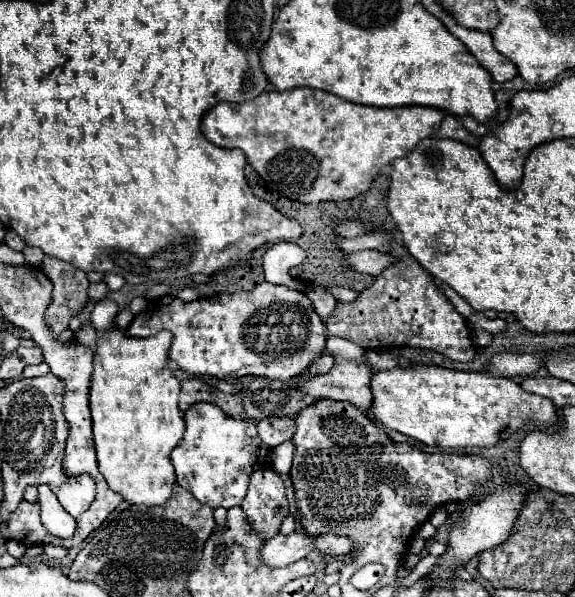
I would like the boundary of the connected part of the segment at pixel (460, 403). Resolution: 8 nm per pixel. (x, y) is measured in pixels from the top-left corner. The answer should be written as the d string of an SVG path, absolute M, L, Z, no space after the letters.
M411 366L375 372L371 378L375 420L427 446L491 448L507 440L525 424L555 426L557 408L551 400L525 392L511 378L493 378L475 372L443 370L437 366Z

